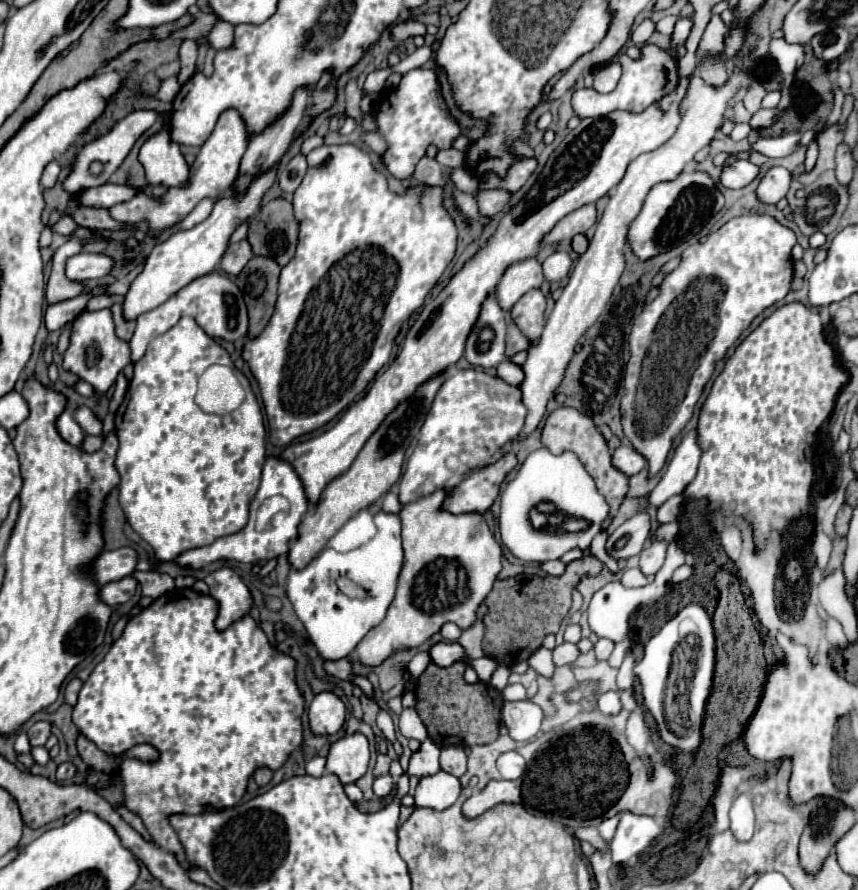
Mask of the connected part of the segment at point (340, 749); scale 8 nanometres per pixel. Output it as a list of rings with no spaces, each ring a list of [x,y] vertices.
[[[361,733],[347,735],[331,745],[327,755],[327,771],[337,775],[343,785],[355,783],[369,763],[369,743]]]

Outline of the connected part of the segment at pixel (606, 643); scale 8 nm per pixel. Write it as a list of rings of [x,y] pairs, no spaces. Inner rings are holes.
[[[599,639],[599,641],[595,643],[595,647],[593,647],[597,661],[607,661],[609,655],[611,655],[611,651],[613,651],[613,647],[615,647],[615,645],[613,645],[609,639]]]

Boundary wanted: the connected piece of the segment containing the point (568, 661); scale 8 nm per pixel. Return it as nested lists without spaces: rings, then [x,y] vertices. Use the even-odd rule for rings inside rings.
[[[567,641],[553,649],[553,661],[555,661],[555,665],[573,665],[579,655],[581,655],[581,651],[577,649],[577,645],[567,643]]]

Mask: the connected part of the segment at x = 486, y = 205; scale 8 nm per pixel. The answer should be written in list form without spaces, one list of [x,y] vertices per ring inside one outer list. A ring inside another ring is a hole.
[[[483,189],[479,193],[477,201],[479,201],[481,215],[493,217],[493,215],[497,215],[505,207],[505,203],[511,201],[511,193],[505,191],[505,189]]]

